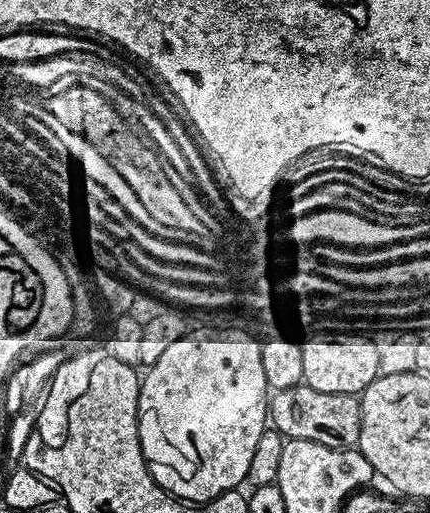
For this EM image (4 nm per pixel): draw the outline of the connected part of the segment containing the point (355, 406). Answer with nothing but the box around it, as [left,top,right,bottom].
[268,385,361,449]

